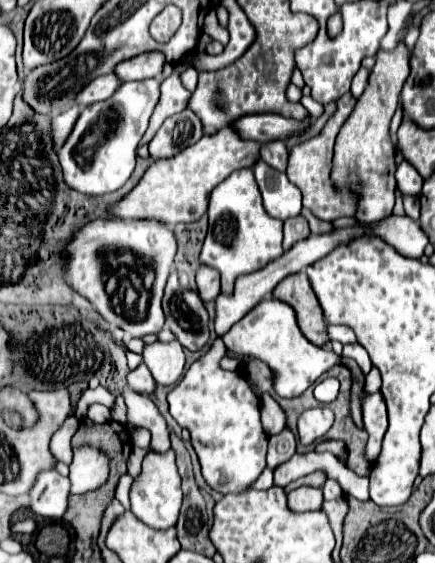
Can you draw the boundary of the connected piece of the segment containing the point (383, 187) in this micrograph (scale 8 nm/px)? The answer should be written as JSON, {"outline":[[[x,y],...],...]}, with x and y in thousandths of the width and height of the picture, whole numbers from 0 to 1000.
{"outline":[[[926,75],[903,89],[871,89],[848,149],[770,252],[761,320],[775,330],[825,337],[821,391],[880,391],[885,384],[899,384],[908,362],[908,263],[894,242],[894,217],[913,195],[922,156],[940,135],[940,103],[945,85]]]}

